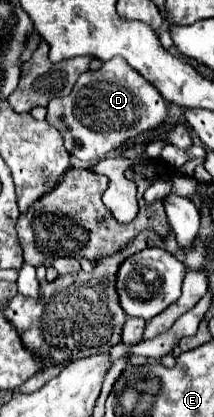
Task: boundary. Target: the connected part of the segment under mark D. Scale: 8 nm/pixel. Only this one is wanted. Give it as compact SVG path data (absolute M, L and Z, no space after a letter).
M114 57L102 63L98 71L86 71L68 97L52 99L46 121L62 133L64 147L72 157L96 163L144 131L164 127L168 121L168 103L124 59Z

